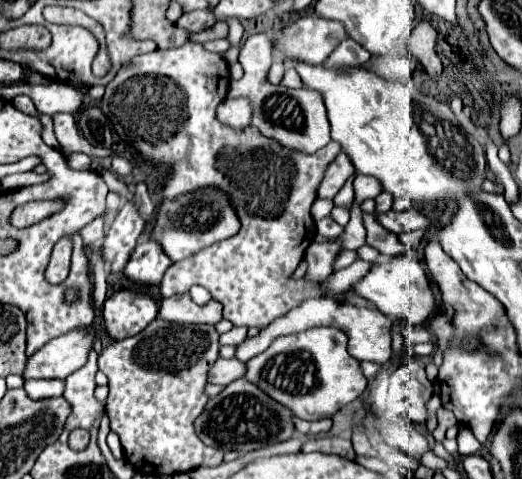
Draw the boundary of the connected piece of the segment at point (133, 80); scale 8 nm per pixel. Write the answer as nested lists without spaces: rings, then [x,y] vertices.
[[[185,43],[177,49],[157,49],[153,53],[139,55],[129,65],[125,65],[117,77],[125,79],[121,137],[153,163],[167,167],[175,163],[175,173],[167,179],[163,195],[167,199],[177,199],[185,193],[201,189],[219,189],[227,195],[241,221],[237,235],[219,241],[189,259],[173,263],[163,275],[161,297],[189,293],[193,285],[201,285],[213,295],[213,301],[219,301],[223,305],[225,319],[229,319],[233,325],[257,329],[265,329],[277,317],[283,317],[289,313],[289,309],[301,305],[301,301],[307,301],[309,297],[329,297],[337,303],[347,303],[347,295],[353,293],[353,289],[345,293],[329,293],[321,281],[293,279],[293,273],[301,263],[305,249],[313,241],[313,221],[309,221],[309,209],[317,199],[317,189],[327,167],[339,153],[343,153],[341,145],[331,141],[317,153],[307,155],[297,149],[283,149],[281,145],[269,141],[269,137],[261,137],[261,133],[257,133],[257,129],[251,125],[245,129],[229,129],[223,125],[217,119],[217,105],[227,97],[229,91],[229,67],[223,53],[211,53],[201,43]]]

